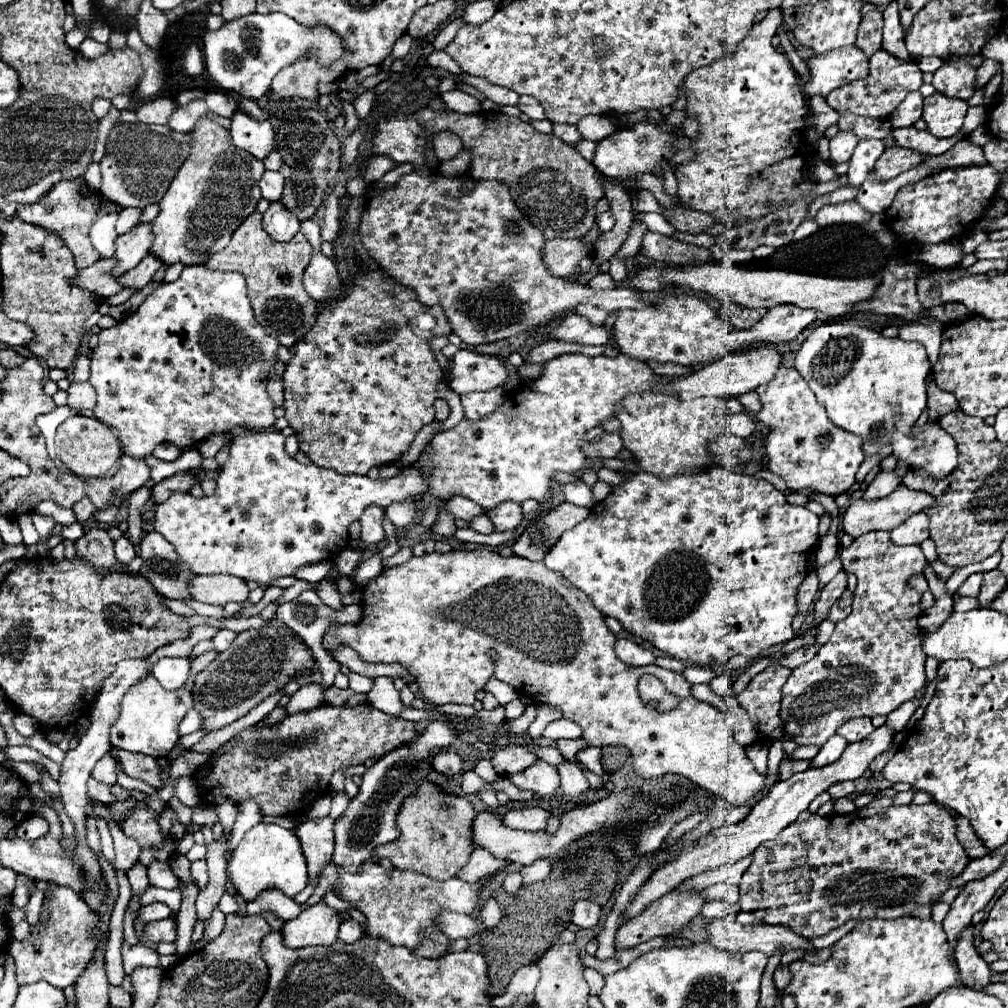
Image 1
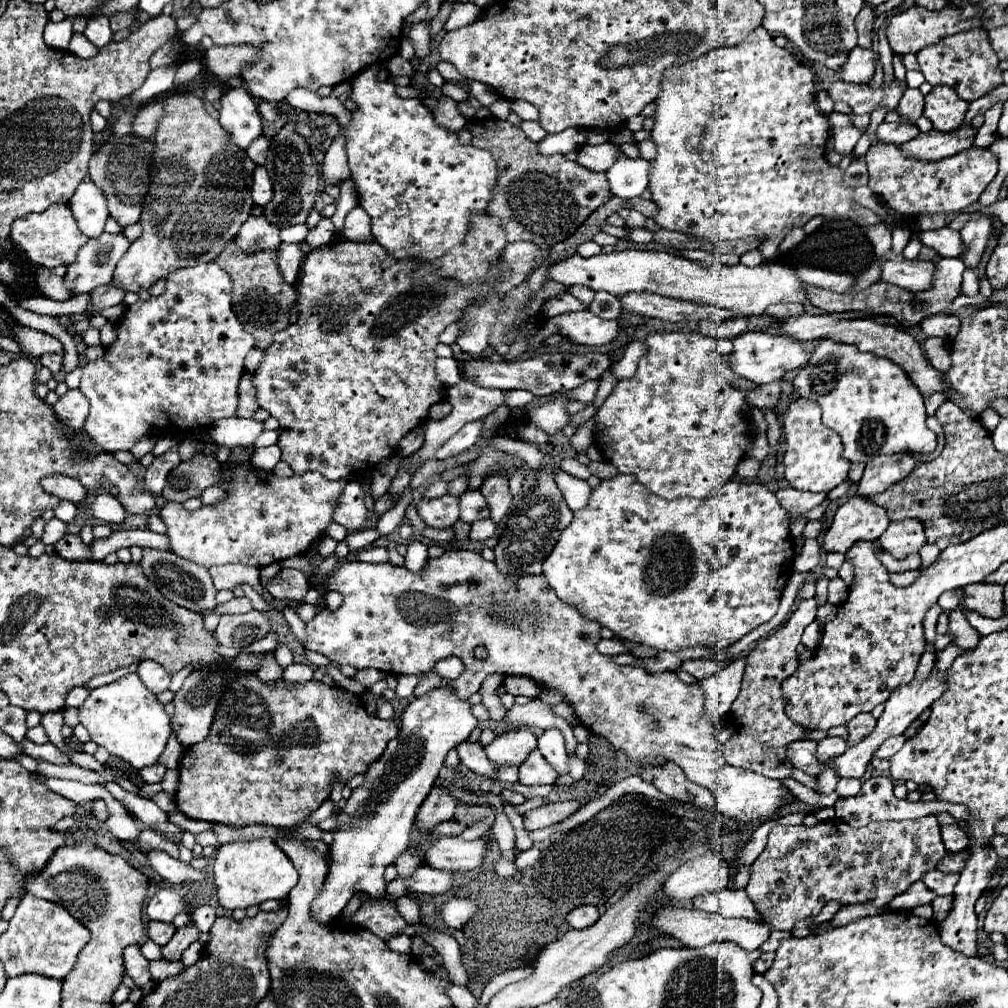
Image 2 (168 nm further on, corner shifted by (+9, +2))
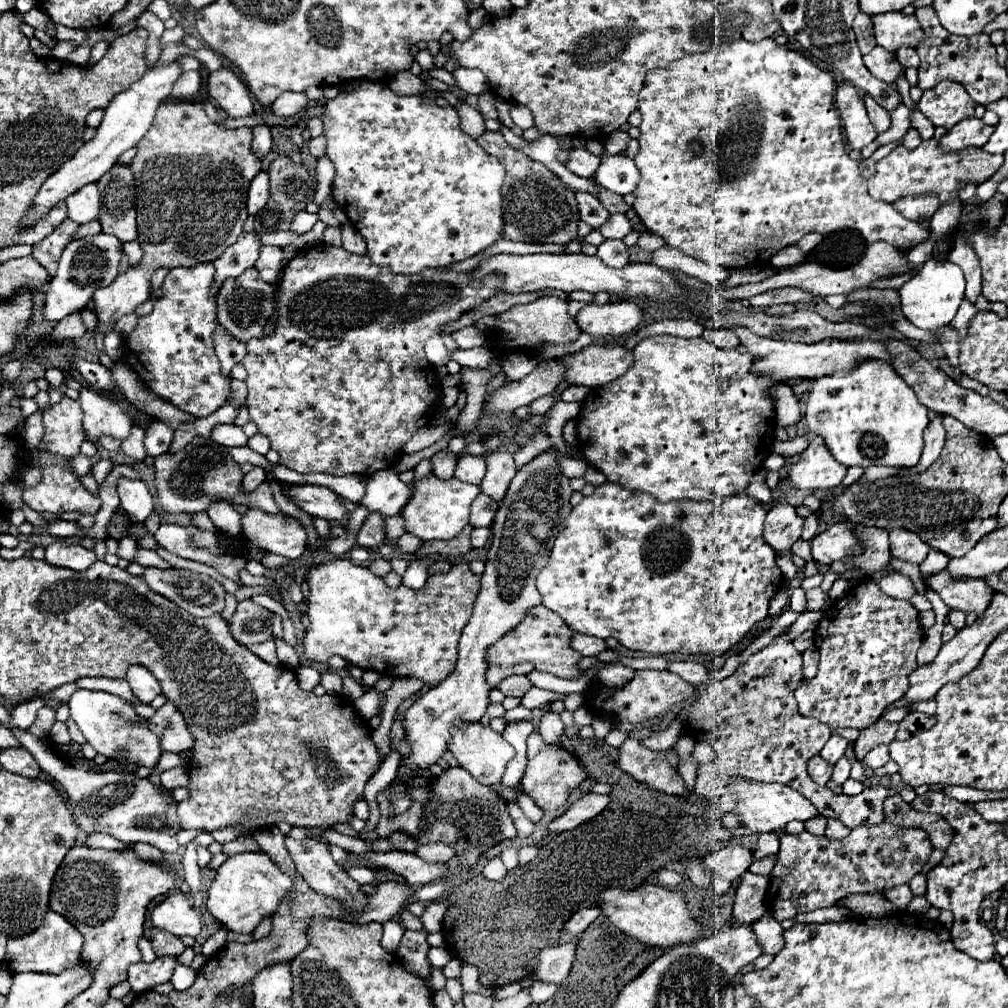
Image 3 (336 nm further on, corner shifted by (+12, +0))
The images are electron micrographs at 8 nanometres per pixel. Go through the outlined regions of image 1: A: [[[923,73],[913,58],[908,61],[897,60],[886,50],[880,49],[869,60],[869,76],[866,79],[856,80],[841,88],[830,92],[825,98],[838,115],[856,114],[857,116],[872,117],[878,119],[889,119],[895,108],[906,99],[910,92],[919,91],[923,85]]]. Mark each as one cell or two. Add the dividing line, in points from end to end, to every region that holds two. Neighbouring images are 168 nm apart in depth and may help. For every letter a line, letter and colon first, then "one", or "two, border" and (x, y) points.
A: one

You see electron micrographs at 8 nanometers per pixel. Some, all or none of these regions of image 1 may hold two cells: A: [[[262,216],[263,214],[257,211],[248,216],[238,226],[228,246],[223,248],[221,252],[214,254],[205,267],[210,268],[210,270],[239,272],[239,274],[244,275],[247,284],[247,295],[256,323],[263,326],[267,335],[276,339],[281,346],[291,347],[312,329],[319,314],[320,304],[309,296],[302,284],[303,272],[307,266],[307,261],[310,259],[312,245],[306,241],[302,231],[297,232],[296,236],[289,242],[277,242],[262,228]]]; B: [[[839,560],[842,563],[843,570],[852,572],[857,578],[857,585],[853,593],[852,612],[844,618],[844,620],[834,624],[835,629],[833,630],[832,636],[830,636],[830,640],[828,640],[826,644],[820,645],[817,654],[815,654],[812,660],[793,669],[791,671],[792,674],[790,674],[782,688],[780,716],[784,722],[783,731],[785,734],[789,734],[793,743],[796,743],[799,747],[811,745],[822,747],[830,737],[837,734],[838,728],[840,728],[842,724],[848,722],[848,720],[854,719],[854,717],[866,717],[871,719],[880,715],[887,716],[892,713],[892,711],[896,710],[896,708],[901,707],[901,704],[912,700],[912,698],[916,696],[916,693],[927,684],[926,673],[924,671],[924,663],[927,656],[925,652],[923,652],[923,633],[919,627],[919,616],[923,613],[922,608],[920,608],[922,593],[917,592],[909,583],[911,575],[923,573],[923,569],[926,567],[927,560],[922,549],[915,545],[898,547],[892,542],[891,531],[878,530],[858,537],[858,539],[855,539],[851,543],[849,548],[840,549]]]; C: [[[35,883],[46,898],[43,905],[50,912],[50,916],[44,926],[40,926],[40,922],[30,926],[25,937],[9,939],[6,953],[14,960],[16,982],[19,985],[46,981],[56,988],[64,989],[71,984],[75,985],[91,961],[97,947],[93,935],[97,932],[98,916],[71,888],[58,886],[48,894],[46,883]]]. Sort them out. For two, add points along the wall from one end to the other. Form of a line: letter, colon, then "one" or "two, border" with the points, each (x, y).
A: one
B: one
C: one

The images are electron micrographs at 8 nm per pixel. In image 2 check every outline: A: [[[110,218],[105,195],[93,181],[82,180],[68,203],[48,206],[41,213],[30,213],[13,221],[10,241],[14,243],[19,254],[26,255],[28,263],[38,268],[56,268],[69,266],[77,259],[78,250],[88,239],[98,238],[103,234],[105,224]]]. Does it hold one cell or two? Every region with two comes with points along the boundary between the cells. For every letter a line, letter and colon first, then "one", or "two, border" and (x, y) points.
A: two, border (68, 203), (78, 229), (87, 239)

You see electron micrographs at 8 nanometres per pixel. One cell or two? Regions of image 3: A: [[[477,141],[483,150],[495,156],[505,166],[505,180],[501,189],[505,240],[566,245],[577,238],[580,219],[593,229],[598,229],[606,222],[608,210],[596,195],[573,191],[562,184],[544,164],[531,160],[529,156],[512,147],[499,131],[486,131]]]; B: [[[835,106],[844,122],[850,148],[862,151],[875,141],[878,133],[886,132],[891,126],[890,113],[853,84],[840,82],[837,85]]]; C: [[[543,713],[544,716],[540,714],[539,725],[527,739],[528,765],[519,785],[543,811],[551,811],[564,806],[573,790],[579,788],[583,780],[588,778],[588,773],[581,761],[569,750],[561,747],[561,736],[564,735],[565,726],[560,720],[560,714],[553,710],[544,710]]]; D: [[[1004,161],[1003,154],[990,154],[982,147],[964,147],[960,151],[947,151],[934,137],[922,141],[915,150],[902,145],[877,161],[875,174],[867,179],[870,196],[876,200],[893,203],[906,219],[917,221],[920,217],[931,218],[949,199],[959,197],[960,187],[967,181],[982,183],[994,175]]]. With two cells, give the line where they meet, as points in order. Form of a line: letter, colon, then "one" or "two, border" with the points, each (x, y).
A: two, border (574, 191), (573, 195), (580, 218)
B: two, border (863, 94), (862, 98), (868, 119), (879, 132)
C: two, border (536, 728), (536, 731), (546, 742), (551, 745), (560, 745)
D: two, border (893, 203), (901, 197), (910, 194), (934, 192), (941, 204)

